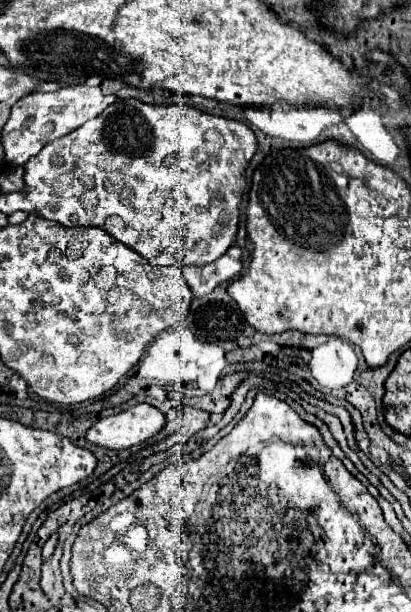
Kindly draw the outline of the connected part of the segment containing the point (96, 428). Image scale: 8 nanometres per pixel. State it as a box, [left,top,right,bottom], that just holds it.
[87,403,165,449]

